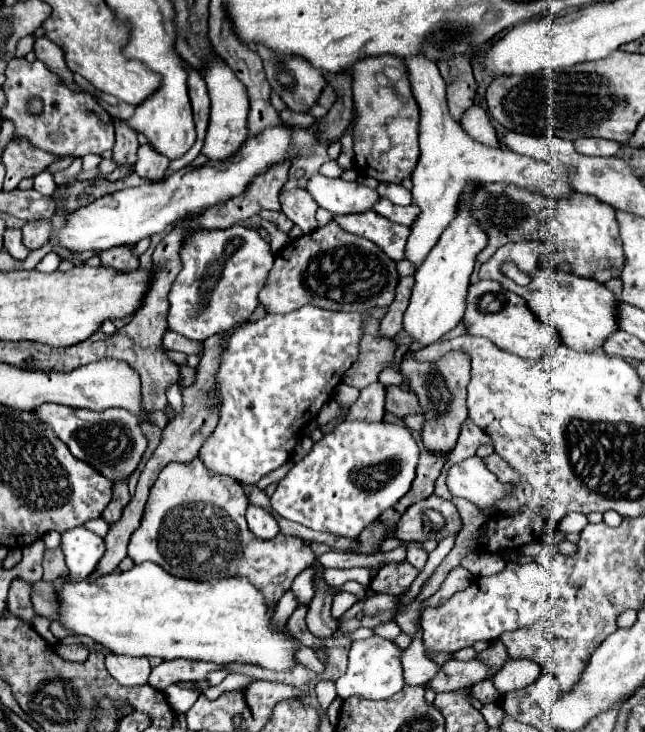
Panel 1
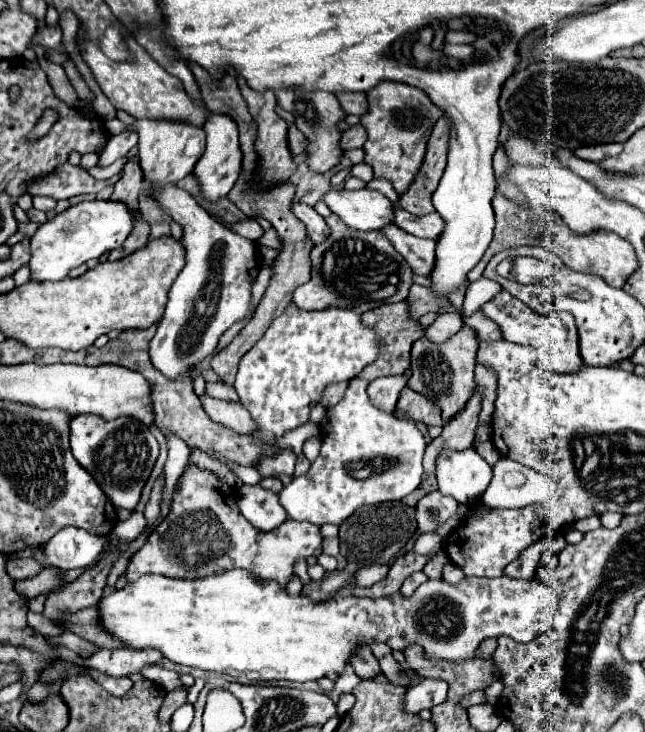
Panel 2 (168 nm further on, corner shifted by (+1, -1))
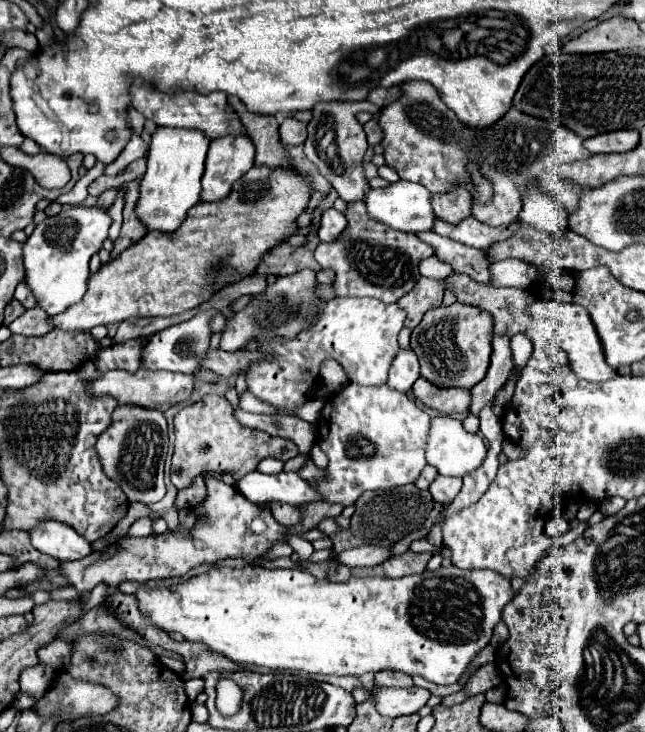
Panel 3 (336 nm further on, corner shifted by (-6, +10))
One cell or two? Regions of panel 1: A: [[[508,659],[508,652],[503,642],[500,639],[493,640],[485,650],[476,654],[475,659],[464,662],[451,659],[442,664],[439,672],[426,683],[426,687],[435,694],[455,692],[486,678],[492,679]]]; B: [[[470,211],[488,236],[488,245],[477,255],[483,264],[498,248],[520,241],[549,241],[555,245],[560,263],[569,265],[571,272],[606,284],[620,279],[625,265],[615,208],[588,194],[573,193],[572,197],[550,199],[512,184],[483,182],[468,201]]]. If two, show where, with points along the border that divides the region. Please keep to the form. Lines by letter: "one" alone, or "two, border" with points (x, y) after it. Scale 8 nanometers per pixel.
A: two, border (475, 659), (478, 658), (490, 668), (487, 677)
B: one

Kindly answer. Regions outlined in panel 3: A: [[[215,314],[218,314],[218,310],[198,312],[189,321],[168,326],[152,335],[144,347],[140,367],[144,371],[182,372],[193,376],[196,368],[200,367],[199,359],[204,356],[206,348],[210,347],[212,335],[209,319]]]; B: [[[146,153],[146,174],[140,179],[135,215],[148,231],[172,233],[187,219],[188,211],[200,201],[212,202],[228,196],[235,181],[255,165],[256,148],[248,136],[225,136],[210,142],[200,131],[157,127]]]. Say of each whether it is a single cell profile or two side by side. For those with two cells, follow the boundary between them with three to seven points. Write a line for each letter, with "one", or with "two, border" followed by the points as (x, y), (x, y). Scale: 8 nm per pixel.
A: one
B: two, border (211, 142), (208, 145), (204, 160), (204, 171), (200, 179), (200, 200)

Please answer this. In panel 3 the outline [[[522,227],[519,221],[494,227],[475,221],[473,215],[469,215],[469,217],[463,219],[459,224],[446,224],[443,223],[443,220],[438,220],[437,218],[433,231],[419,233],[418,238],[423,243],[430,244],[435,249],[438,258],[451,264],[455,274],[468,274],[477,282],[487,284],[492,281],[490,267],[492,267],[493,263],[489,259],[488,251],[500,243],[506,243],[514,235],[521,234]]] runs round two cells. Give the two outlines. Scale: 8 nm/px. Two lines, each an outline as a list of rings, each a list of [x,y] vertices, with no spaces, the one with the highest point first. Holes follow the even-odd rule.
[[[469,215],[459,224],[446,224],[437,218],[433,231],[440,236],[456,240],[460,244],[489,251],[490,248],[496,247],[500,243],[506,243],[514,235],[521,234],[522,227],[519,221],[494,227],[475,221],[473,215]]]
[[[434,231],[419,233],[418,238],[430,244],[438,258],[451,264],[455,274],[468,274],[477,282],[485,284],[492,281],[490,267],[493,262],[489,259],[488,251],[460,244]]]

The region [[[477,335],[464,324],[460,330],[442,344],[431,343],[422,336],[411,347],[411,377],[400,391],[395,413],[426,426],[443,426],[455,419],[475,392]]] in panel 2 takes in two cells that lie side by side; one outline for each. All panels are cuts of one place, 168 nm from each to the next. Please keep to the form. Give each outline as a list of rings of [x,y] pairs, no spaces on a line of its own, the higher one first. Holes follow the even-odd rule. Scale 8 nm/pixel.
[[[464,324],[460,330],[442,344],[431,343],[422,336],[411,347],[411,377],[407,387],[427,397],[440,408],[443,424],[455,419],[475,392],[475,367],[477,354],[477,335]]]
[[[407,386],[400,391],[395,413],[415,422],[422,422],[426,426],[443,426],[440,408],[417,391],[411,391]]]

